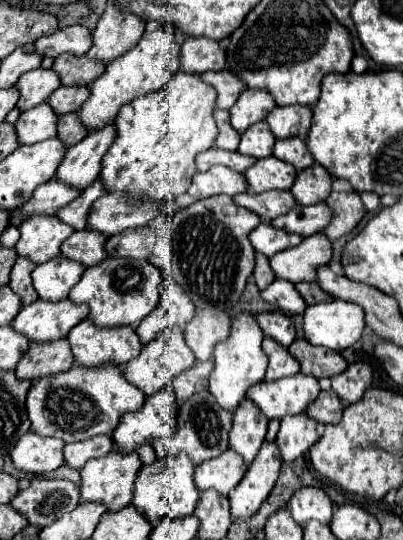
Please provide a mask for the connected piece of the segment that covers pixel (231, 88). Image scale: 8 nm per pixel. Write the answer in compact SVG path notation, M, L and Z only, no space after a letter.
M223 69L219 73L203 73L201 77L215 87L217 109L231 109L231 105L235 105L235 101L239 99L239 93L245 89L243 81L239 81L239 77L235 77L235 73L231 73L229 69Z

